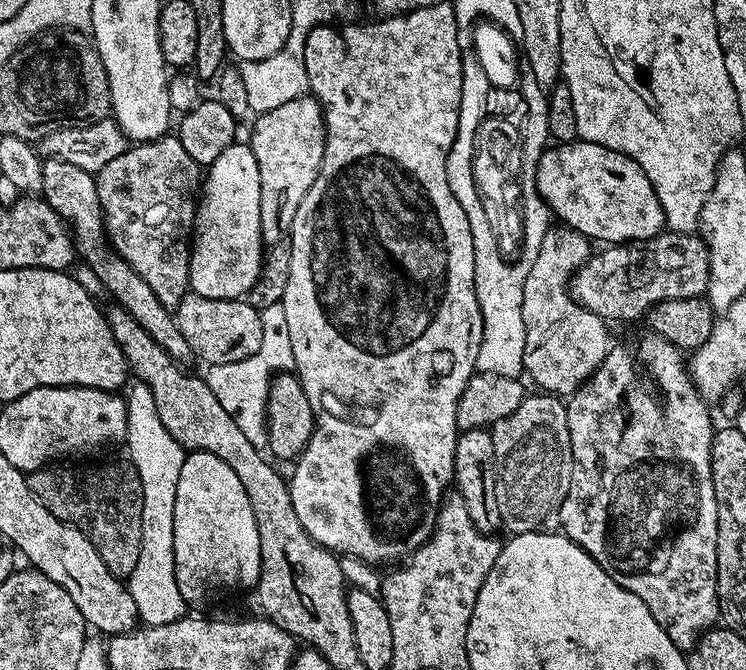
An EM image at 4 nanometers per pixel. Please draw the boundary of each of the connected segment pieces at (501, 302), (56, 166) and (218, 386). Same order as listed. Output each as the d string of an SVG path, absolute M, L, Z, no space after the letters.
M488 227L476 228L476 234L471 241L474 244L476 297L484 327L482 346L478 346L476 372L519 377L524 372L526 350L526 326L522 322L522 286L526 286L526 274L530 274L528 264L506 267L496 252L494 237Z
M47 158L42 164L42 190L39 195L68 225L79 259L81 256L92 267L101 286L112 295L111 299L126 309L130 318L134 318L134 322L138 322L138 326L142 326L142 330L146 330L146 334L150 334L150 338L154 338L154 342L158 342L158 346L162 346L162 350L169 352L177 362L191 361L192 351L178 330L175 315L158 302L158 296L150 290L150 286L146 286L144 279L113 252L108 233L104 231L104 211L98 198L95 175L60 158Z
M282 302L274 303L259 311L262 318L262 346L260 350L242 362L218 363L207 367L204 379L221 403L231 421L237 423L238 430L256 447L265 447L268 435L265 432L265 406L268 401L269 386L275 374L291 371L294 367L294 352L287 327L286 310Z

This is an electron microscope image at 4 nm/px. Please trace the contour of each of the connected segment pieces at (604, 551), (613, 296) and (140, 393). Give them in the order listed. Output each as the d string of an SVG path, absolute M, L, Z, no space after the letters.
M648 334L646 336L645 340L640 344L640 352L644 355L644 360L648 363L648 368L652 371L652 376L656 379L656 384L660 387L661 394L664 395L664 401L662 401L661 404L640 385L640 376L636 373L635 354L628 348L616 348L616 346L609 347L606 358L594 370L594 374L584 381L583 386L581 386L578 391L573 392L571 396L567 397L566 407L568 410L568 429L570 430L570 450L572 451L572 473L570 474L570 490L566 494L566 502L562 502L562 510L560 511L560 528L562 529L563 535L567 536L569 540L574 541L586 554L590 554L590 558L594 558L594 562L598 562L598 566L602 566L604 573L614 582L618 582L618 586L630 590L630 594L637 596L646 606L646 610L650 610L654 622L658 622L658 626L662 626L662 630L666 630L666 638L670 638L670 642L674 642L674 646L678 651L688 654L697 647L701 636L703 636L708 629L712 628L722 616L720 599L718 598L718 590L716 589L716 571L718 570L718 506L716 505L714 478L712 477L712 438L714 435L714 427L712 428L712 418L708 414L709 405L696 393L696 388L692 384L692 375L688 372L685 361L683 359L680 361L682 352L660 336L653 334Z
M665 230L649 240L633 240L601 248L604 248L601 252L593 251L588 261L572 275L570 291L587 312L593 312L606 322L636 320L639 316L641 319L647 317L656 303L703 297L708 291L708 247L699 235Z
M139 382L133 383L131 387L127 389L126 403L128 406L128 435L126 437L126 449L128 448L129 456L127 456L127 459L130 461L132 467L135 468L138 478L140 479L140 485L142 486L142 534L140 535L140 553L138 554L136 568L133 570L131 576L127 577L126 583L128 585L128 593L134 598L137 617L139 617L145 625L169 624L170 622L180 619L180 617L185 615L186 612L184 599L178 590L178 582L176 581L176 559L174 558L174 498L178 494L178 474L182 474L182 462L186 455L186 449L183 448L174 437L172 437L170 430L166 430L166 426L162 426L162 418L158 414L158 406L154 406L154 394L150 394L150 386L146 386Z

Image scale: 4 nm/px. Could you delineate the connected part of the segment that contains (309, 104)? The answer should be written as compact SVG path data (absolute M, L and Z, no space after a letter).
M311 94L296 96L282 106L274 106L274 110L259 113L252 126L250 147L258 158L262 182L262 234L265 245L277 244L291 233L294 214L314 186L314 178L318 178L324 153L324 109Z

